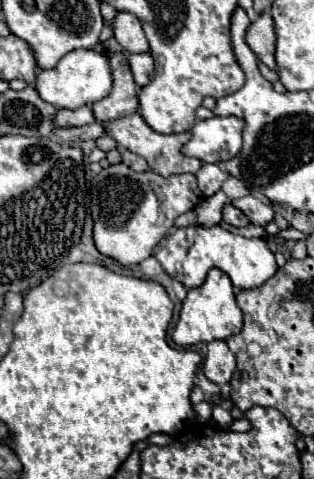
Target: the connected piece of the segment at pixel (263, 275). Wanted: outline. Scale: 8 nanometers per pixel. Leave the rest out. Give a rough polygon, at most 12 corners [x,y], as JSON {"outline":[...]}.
{"outline":[[220,225],[176,229],[154,249],[186,289],[214,267],[238,289],[278,269],[264,239]]}

